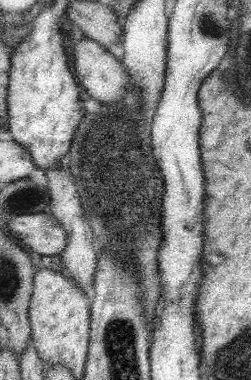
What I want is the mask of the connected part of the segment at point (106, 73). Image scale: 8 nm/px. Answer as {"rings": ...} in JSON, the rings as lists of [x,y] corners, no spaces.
{"rings":[[[67,32],[67,50],[74,69],[73,76],[79,88],[88,95],[88,97],[102,105],[112,105],[122,101],[124,89],[126,89],[125,71],[120,61],[115,59],[100,44],[90,41],[90,39],[73,39]]]}

